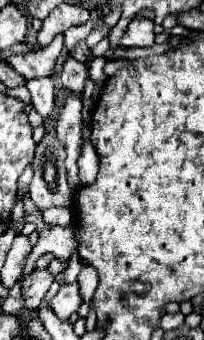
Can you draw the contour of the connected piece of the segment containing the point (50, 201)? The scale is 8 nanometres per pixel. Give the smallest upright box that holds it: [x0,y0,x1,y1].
[30,127,72,209]

